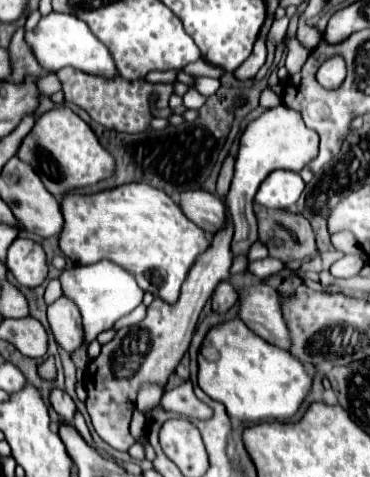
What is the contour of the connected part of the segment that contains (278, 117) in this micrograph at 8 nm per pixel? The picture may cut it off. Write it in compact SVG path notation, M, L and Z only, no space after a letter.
M283 104L263 112L257 120L253 120L243 136L241 136L241 152L237 154L235 160L235 176L231 182L231 190L227 194L227 206L235 224L235 236L231 242L233 254L247 254L249 246L257 240L257 220L253 214L253 196L259 188L259 184L269 176L273 170L291 170L291 172L301 172L307 162L311 162L317 154L319 148L319 136L315 130L307 128L303 118L299 114Z

